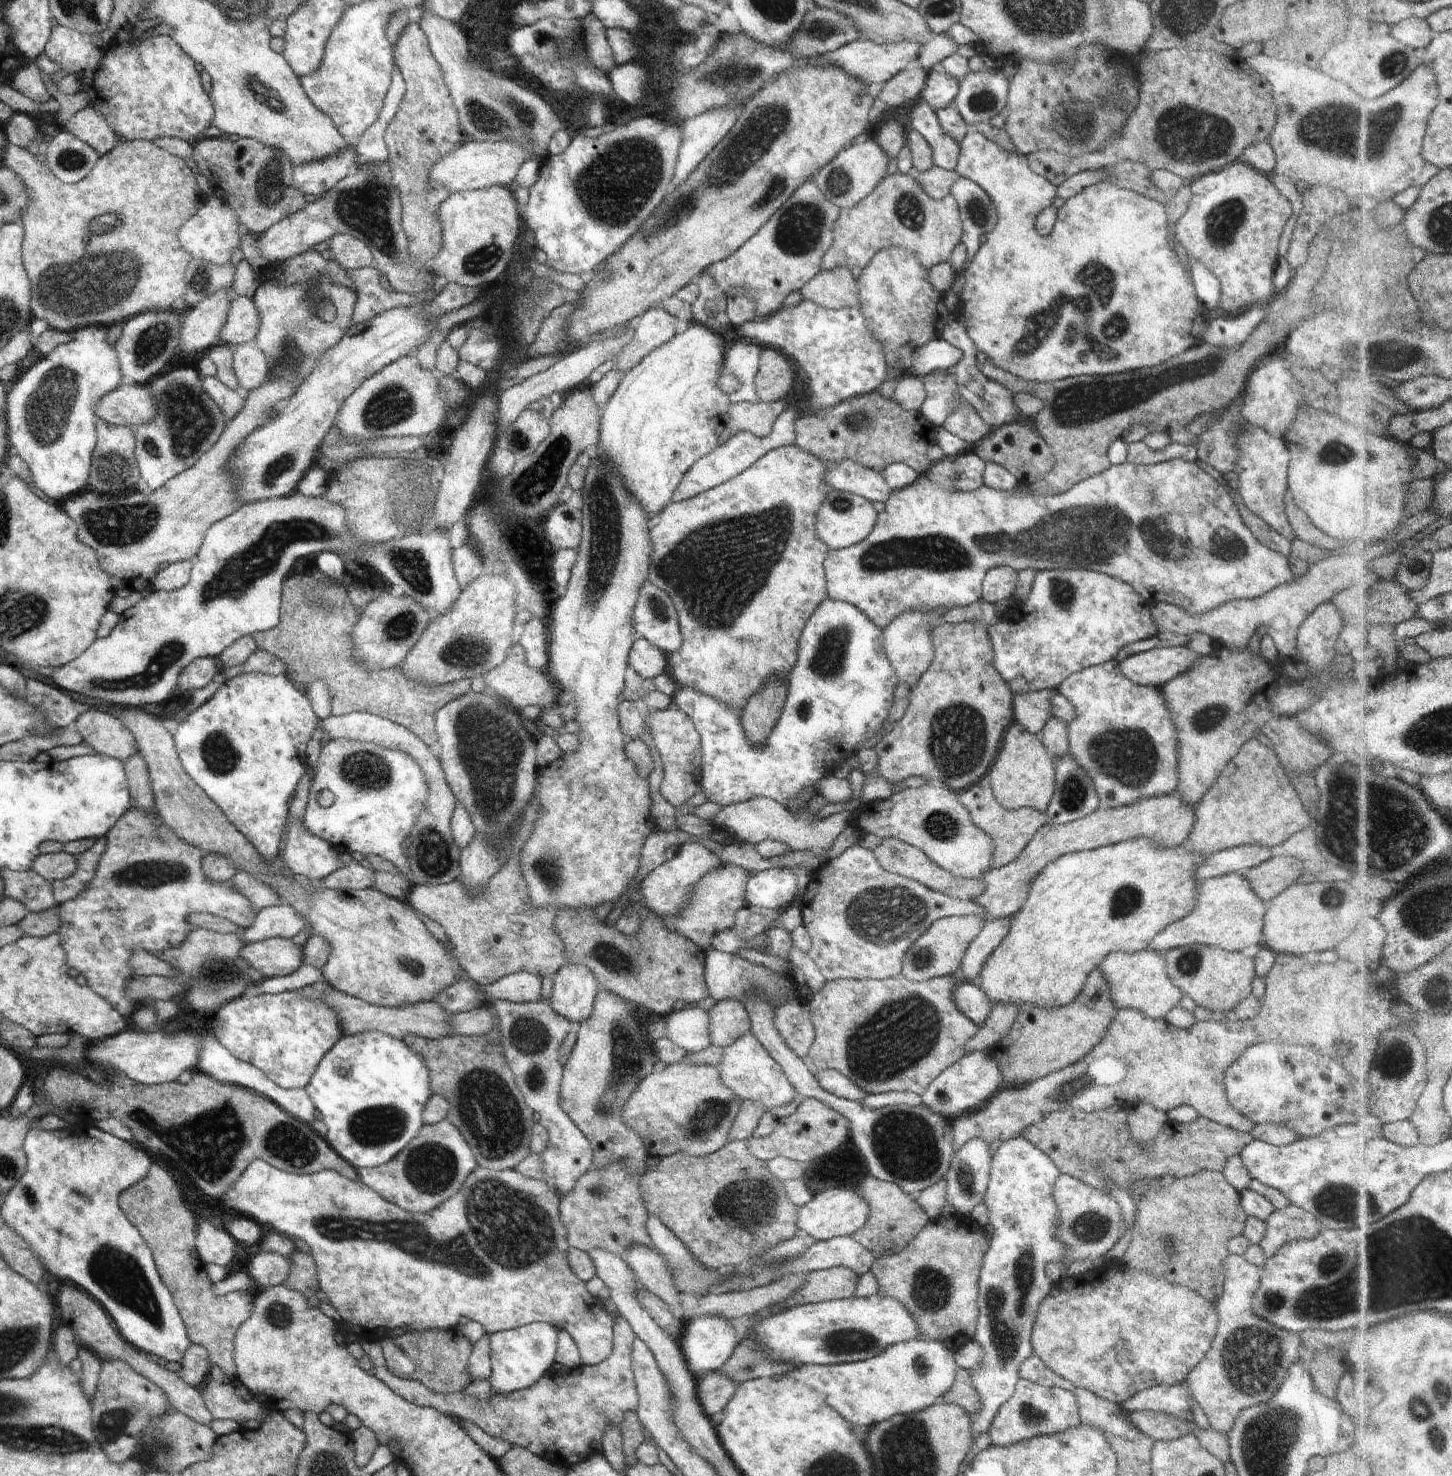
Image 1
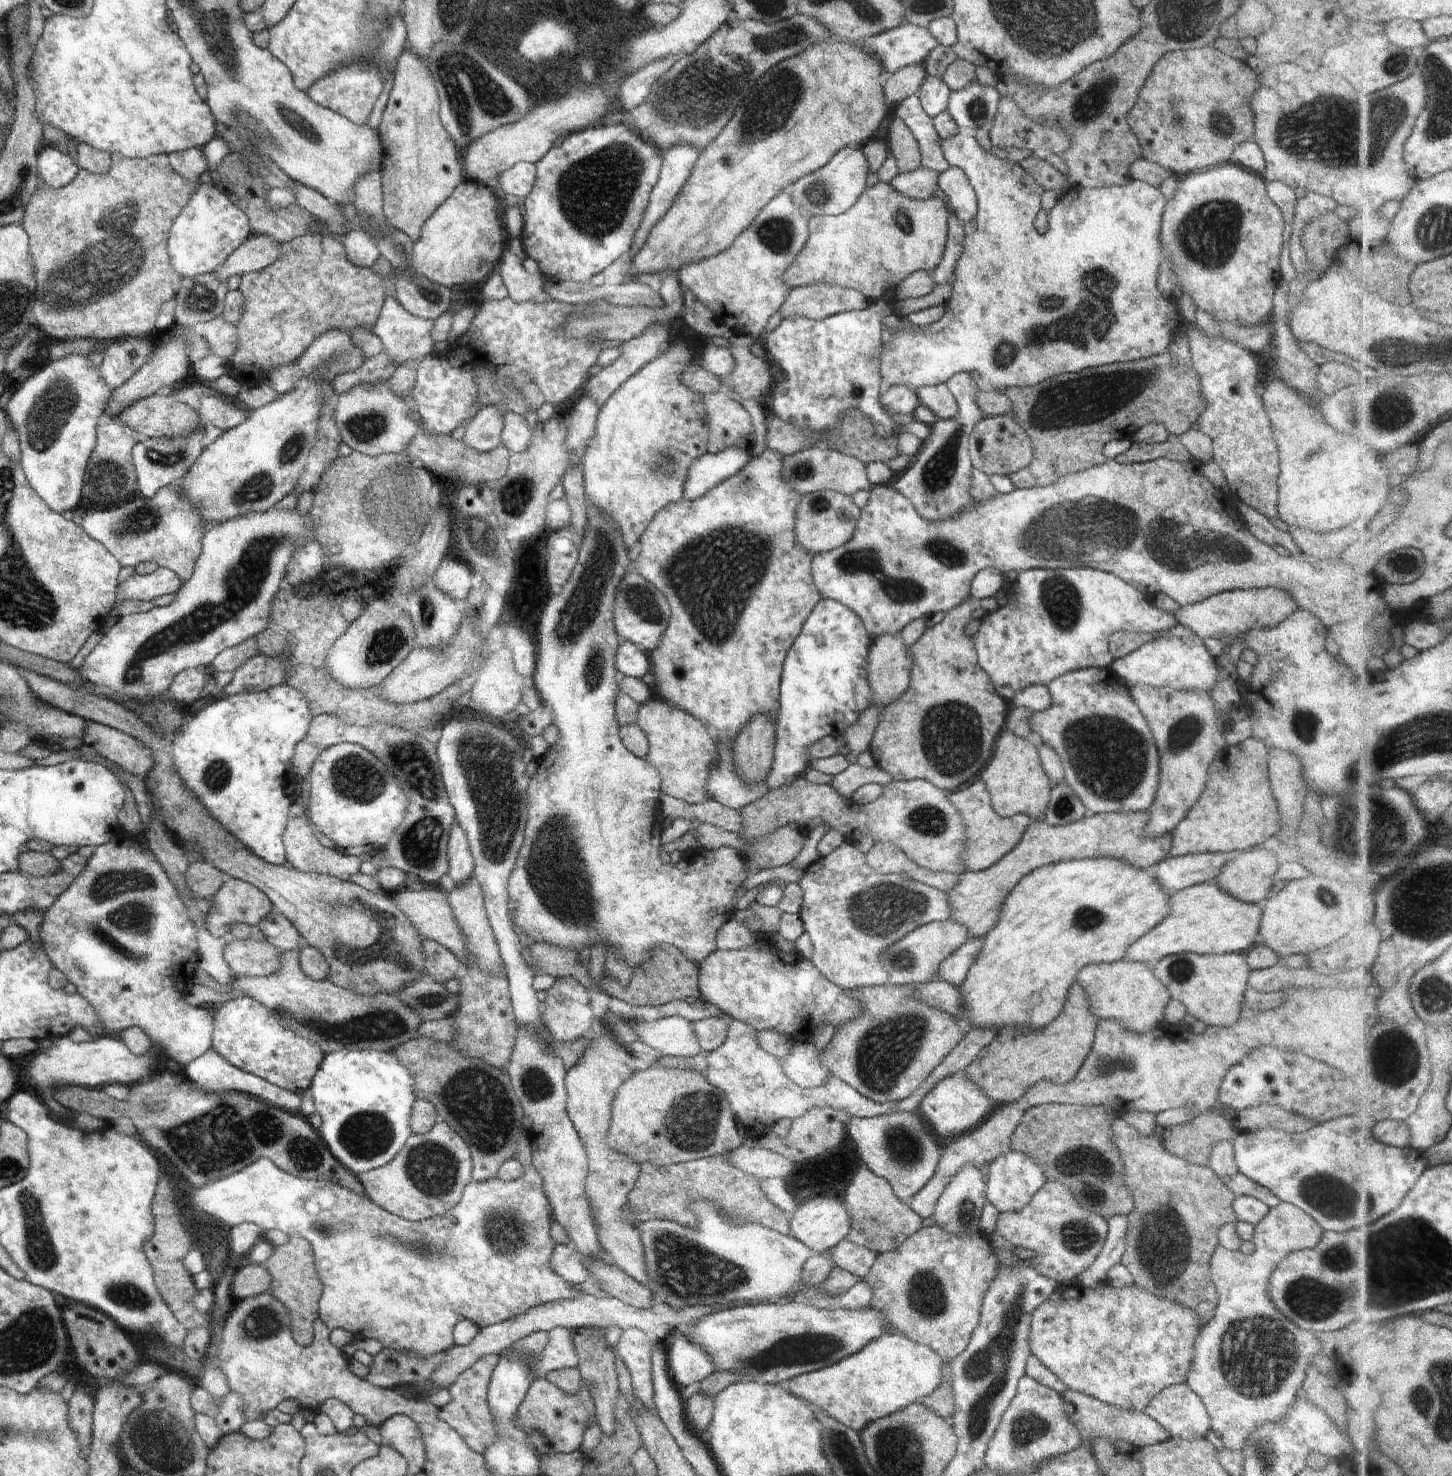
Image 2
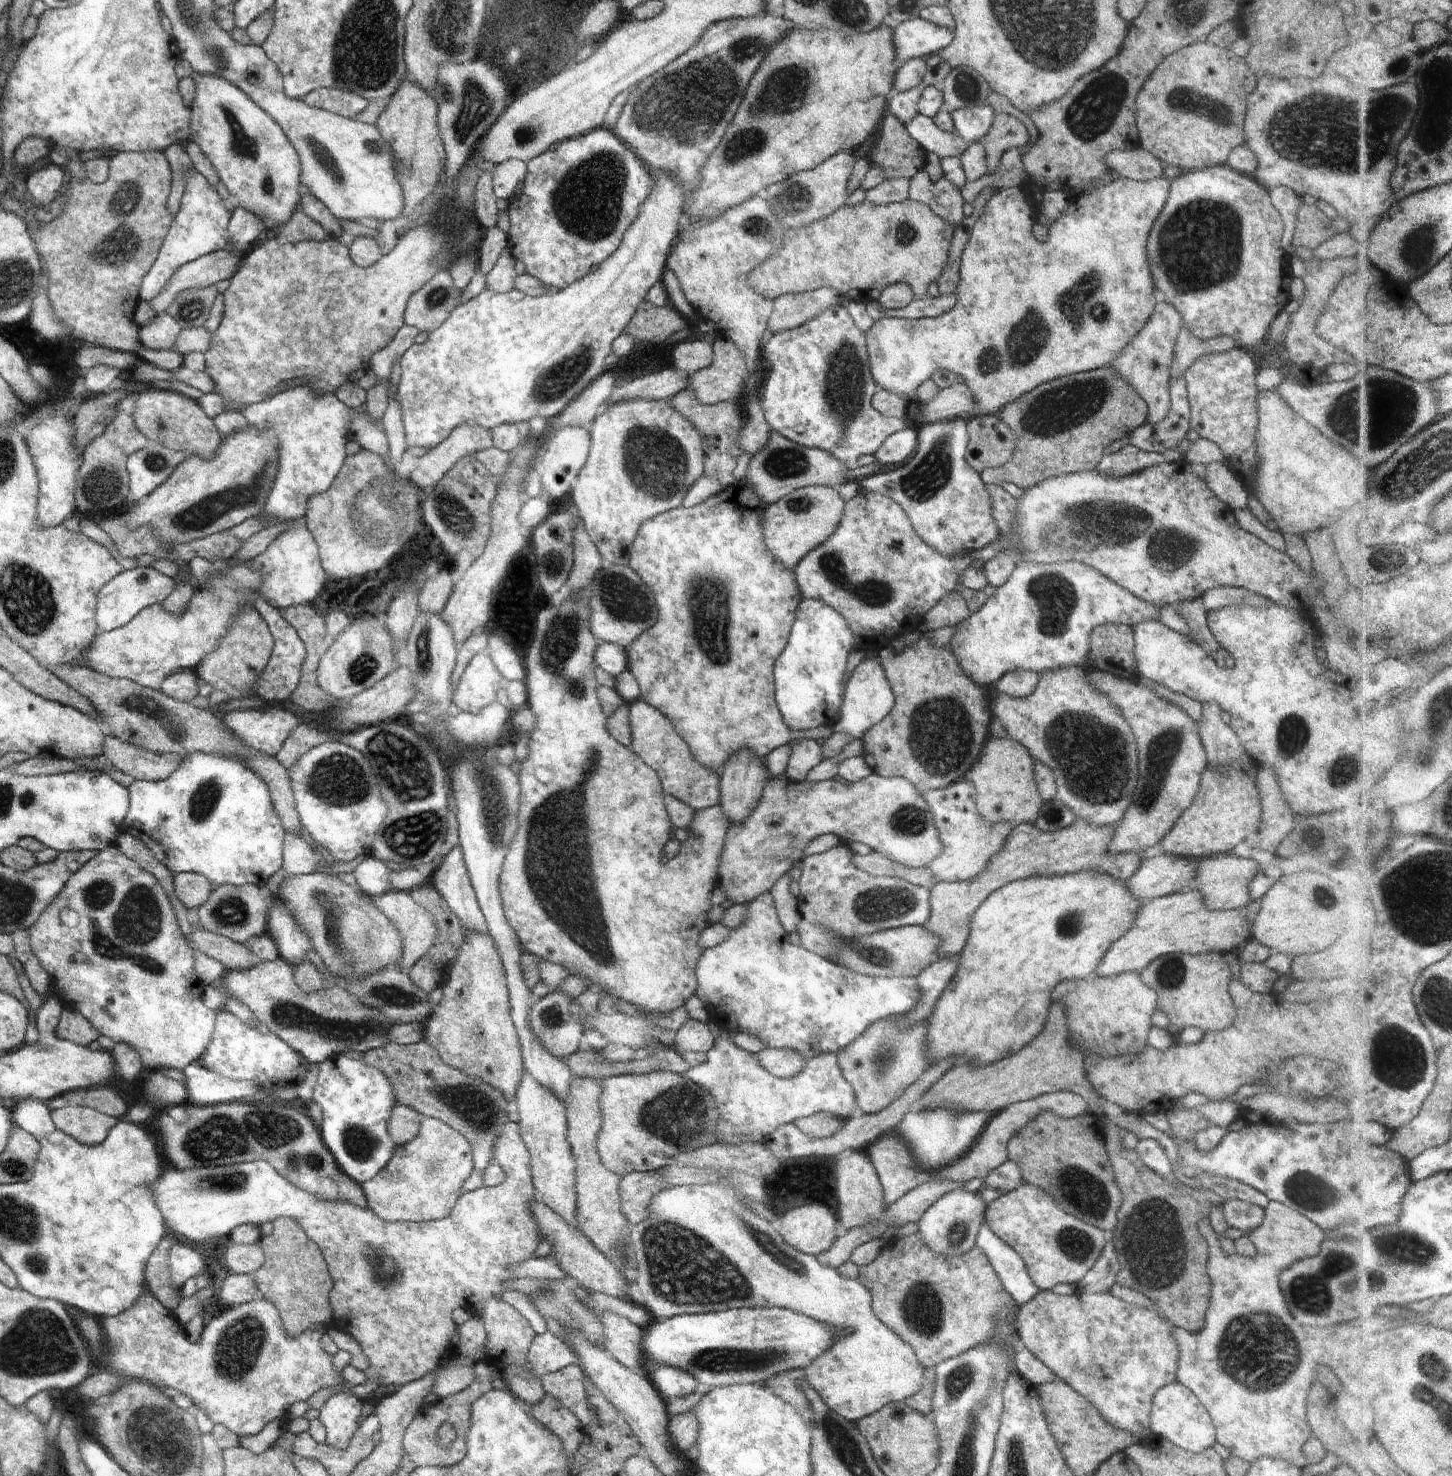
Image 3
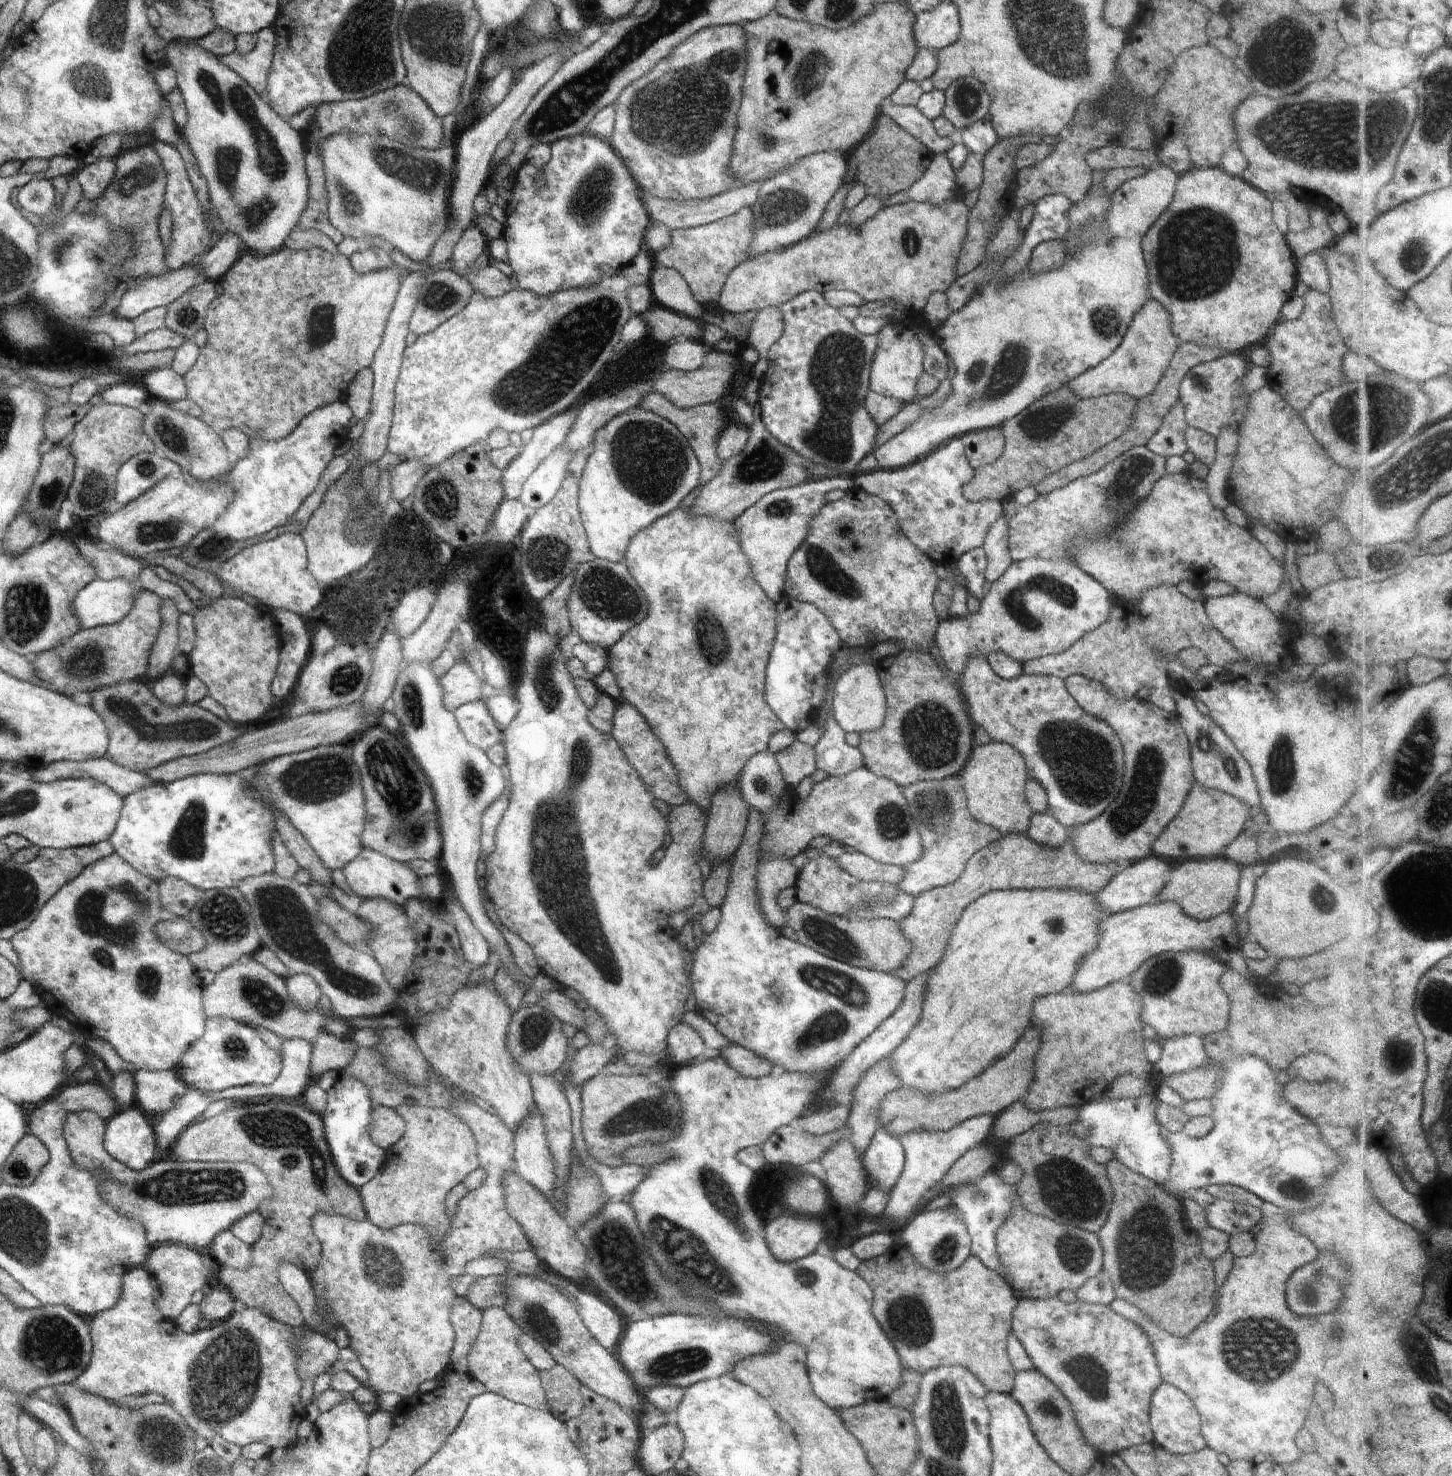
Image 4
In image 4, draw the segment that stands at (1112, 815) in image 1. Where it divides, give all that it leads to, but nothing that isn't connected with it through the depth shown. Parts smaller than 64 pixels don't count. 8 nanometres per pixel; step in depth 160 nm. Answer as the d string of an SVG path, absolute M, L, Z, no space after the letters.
M1026 833L1001 836L987 847L972 855L964 872L952 884L921 892L915 898L912 912L899 922L904 936L912 942L912 952L904 959L901 968L892 973L905 983L918 975L932 972L942 960L954 925L962 913L977 898L990 891L1004 889L1049 889L1076 887L1097 893L1115 876L1118 864L1086 862L1075 849L1070 837L1059 847L1049 847L1034 842Z

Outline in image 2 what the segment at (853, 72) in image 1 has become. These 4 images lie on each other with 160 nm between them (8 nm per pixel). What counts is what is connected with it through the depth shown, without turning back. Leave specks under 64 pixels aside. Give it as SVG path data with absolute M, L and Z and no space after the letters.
M908 22L859 43L866 54L879 59L885 75L908 65L922 65L939 45L927 28Z

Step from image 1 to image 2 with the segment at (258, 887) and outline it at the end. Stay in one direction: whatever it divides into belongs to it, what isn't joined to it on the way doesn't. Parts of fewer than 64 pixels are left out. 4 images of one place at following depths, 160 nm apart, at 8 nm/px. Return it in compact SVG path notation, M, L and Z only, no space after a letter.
M228 878L212 897L205 927L215 937L229 935L232 923L256 925L274 909L262 890L240 879Z

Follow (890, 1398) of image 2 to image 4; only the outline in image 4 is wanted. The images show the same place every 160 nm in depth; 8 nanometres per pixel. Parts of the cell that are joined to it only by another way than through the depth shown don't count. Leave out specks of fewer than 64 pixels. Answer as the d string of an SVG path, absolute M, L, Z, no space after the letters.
M722 1056L711 1059L704 1059L700 1062L692 1062L685 1065L677 1066L670 1079L670 1086L673 1093L677 1094L680 1099L680 1106L682 1111L683 1124L681 1133L671 1141L665 1143L654 1143L652 1145L662 1145L665 1149L671 1152L671 1158L660 1164L646 1167L649 1172L647 1177L635 1188L630 1206L635 1212L638 1228L643 1233L645 1249L652 1257L652 1260L658 1264L660 1262L660 1270L663 1277L668 1279L671 1283L678 1285L686 1293L692 1295L700 1294L715 1303L715 1308L718 1311L723 1311L724 1316L732 1317L734 1314L742 1314L750 1316L767 1325L776 1325L780 1327L783 1332L784 1340L788 1342L795 1342L796 1344L805 1346L806 1349L806 1368L809 1379L811 1380L811 1387L814 1394L818 1396L824 1404L838 1412L840 1409L847 1409L861 1405L862 1403L869 1403L870 1401L886 1399L887 1396L900 1388L903 1381L903 1364L900 1360L900 1355L896 1347L891 1344L889 1338L884 1334L884 1330L876 1317L872 1314L871 1308L873 1305L873 1290L871 1286L856 1272L845 1269L836 1262L831 1253L823 1250L809 1254L808 1256L796 1259L792 1262L782 1262L778 1260L773 1252L769 1249L768 1243L765 1239L765 1226L771 1220L786 1216L786 1214L794 1214L799 1216L796 1210L792 1210L786 1202L784 1202L784 1192L788 1190L788 1186L800 1182L800 1178L804 1176L812 1176L807 1171L801 1170L800 1166L793 1164L766 1164L764 1168L754 1172L747 1166L744 1166L737 1160L736 1155L740 1149L751 1147L754 1145L763 1145L773 1132L776 1132L782 1125L789 1125L794 1118L800 1118L804 1115L813 1115L821 1110L818 1106L818 1096L822 1086L829 1081L831 1072L824 1071L821 1073L793 1073L786 1071L779 1077L766 1075L760 1078L752 1078L748 1075L740 1074L733 1066L728 1064L728 1061Z

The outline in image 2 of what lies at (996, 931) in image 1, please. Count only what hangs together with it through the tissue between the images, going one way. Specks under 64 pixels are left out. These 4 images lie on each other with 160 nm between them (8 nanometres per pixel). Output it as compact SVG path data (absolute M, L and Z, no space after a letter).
M984 936L970 937L962 946L959 946L939 966L939 979L959 987L967 977L970 967L976 957L982 952Z

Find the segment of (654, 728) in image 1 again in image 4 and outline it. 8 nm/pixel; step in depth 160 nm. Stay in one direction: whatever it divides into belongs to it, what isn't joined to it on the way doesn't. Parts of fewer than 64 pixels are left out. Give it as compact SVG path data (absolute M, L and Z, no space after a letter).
M626 702L619 704L613 716L611 734L616 739L618 746L623 750L628 762L631 762L631 765L638 771L640 778L646 783L646 786L649 786L655 799L663 800L672 807L689 802L688 795L680 786L676 767L669 759L663 742L656 736L652 727L633 704Z

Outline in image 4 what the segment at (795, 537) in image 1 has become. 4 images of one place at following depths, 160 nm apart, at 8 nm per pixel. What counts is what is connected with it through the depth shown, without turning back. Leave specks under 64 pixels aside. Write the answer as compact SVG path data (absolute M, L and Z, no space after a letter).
M678 507L672 512L657 518L650 526L639 530L631 539L625 554L628 572L634 577L638 586L644 591L648 601L647 616L642 622L627 630L622 638L607 649L609 665L622 690L619 702L633 704L642 717L652 727L656 736L663 742L665 751L679 774L680 786L688 795L689 802L700 805L706 813L711 805L711 797L720 787L734 782L748 759L756 753L768 749L768 741L772 734L782 730L784 723L774 714L764 698L766 669L771 650L776 638L778 617L777 603L764 592L753 573L752 563L743 551L738 531L733 521L725 521L710 515L695 515L689 507Z

